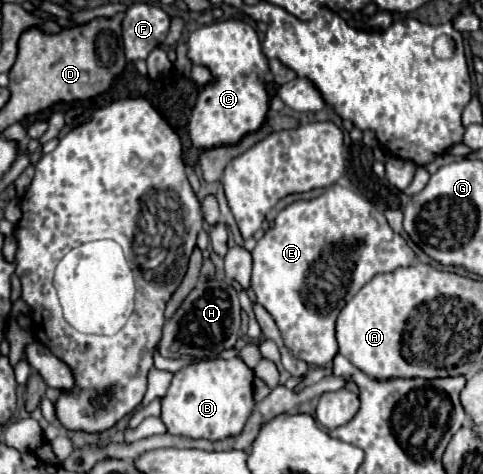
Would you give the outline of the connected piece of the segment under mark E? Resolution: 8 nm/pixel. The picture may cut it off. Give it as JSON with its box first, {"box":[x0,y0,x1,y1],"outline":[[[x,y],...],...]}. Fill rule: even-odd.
{"box":[251,184,417,368],"outline":[[[339,184],[327,188],[319,198],[293,202],[281,210],[273,228],[265,232],[251,254],[251,284],[257,294],[257,302],[275,320],[287,350],[295,358],[317,368],[331,364],[339,352],[335,340],[335,320],[341,308],[347,304],[347,298],[353,298],[375,274],[393,272],[399,266],[409,266],[417,258],[405,238],[391,230],[385,216],[369,200]]]}

